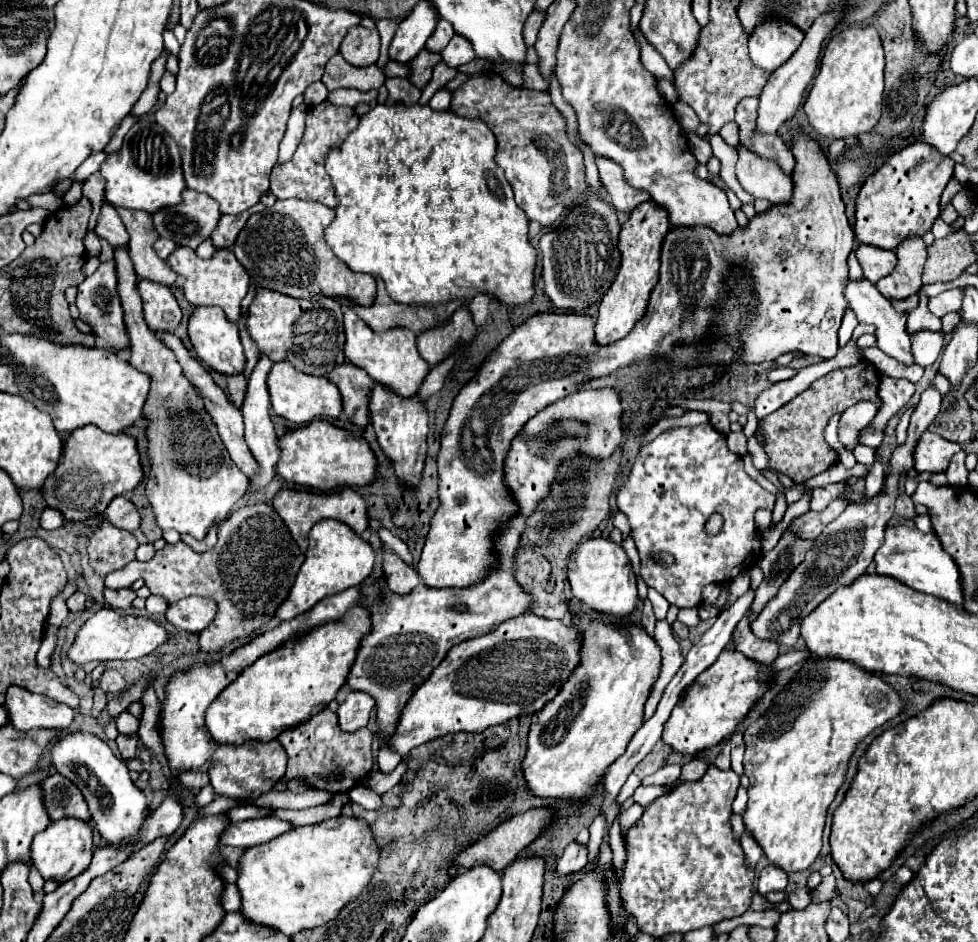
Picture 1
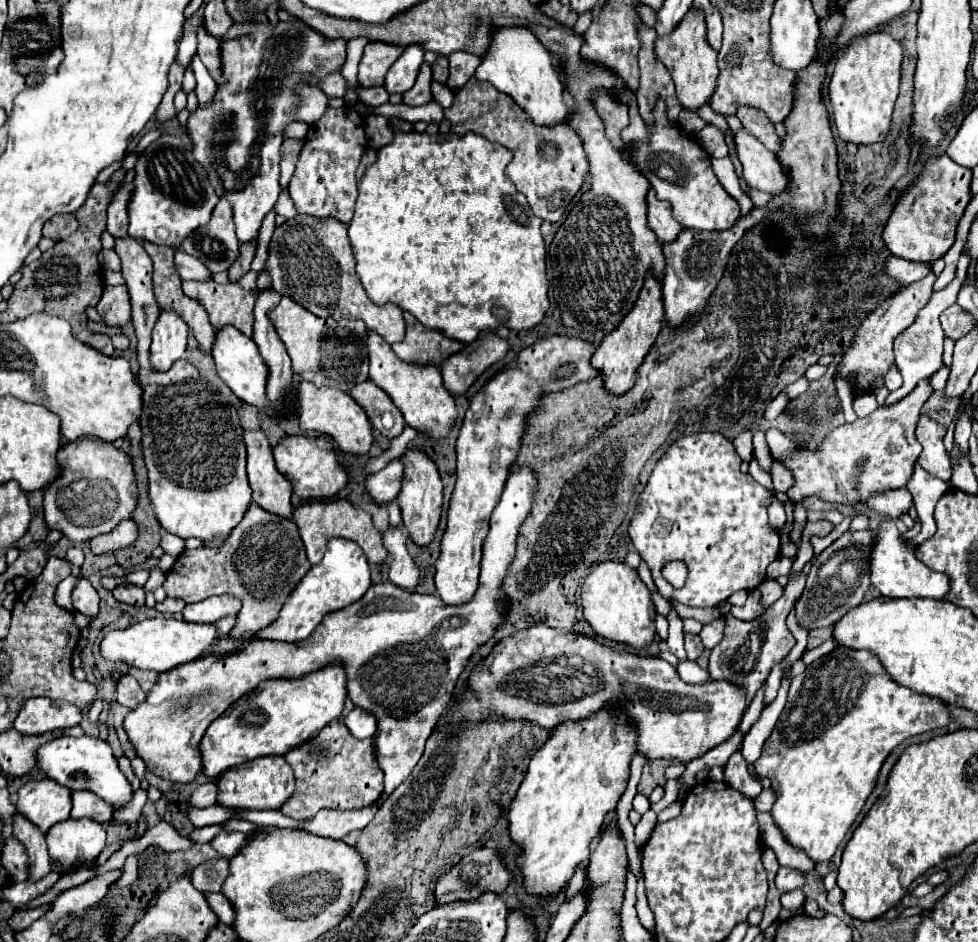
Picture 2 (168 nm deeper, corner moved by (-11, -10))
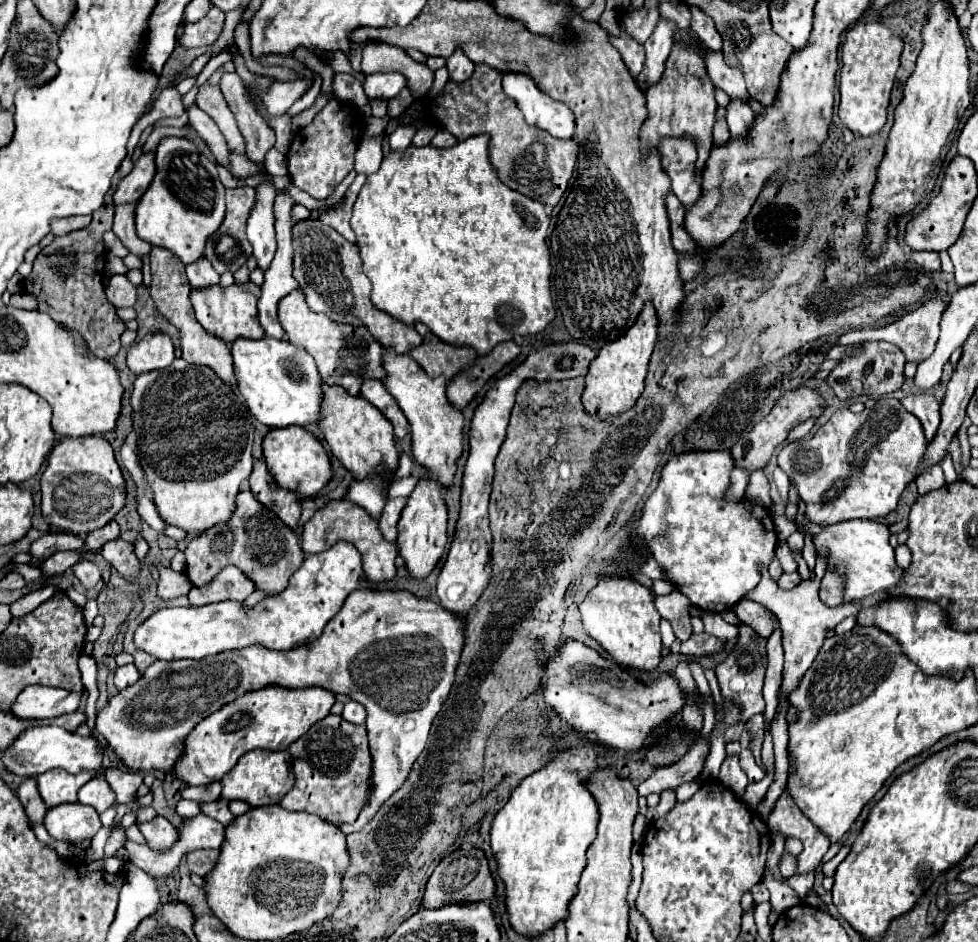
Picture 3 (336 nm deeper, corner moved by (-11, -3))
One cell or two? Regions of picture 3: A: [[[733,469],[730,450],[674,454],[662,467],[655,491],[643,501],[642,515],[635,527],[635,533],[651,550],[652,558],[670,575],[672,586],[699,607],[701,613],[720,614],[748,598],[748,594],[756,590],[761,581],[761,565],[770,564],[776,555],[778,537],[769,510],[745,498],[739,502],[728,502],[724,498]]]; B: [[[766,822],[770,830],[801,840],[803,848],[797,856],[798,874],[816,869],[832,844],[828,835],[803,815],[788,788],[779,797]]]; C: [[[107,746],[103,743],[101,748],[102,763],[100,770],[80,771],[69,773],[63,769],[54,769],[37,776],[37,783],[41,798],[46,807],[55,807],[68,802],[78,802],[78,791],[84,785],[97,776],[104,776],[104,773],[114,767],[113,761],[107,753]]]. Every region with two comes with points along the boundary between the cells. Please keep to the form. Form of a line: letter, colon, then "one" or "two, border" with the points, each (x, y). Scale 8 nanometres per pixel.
A: one
B: one
C: one

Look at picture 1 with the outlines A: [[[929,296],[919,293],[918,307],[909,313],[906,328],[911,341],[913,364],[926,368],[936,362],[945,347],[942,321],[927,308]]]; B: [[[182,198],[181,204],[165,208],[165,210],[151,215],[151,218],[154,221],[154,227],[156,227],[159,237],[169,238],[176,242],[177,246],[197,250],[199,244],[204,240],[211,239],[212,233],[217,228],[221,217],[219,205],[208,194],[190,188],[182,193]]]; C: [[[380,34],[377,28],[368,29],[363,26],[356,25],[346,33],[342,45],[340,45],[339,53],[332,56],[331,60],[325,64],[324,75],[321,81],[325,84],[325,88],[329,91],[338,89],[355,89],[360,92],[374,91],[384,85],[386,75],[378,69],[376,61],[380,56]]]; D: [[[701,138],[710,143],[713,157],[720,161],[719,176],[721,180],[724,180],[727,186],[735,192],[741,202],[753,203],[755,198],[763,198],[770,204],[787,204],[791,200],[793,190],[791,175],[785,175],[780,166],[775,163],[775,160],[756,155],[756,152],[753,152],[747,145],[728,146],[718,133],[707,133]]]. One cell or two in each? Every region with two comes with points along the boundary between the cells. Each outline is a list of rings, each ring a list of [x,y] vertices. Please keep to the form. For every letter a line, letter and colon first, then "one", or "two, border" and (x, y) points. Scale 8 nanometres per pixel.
A: two, border (909, 333), (918, 329), (930, 329), (942, 333)
B: one
C: two, border (339, 52), (354, 66), (369, 65), (371, 63), (375, 65)
D: two, border (737, 147), (737, 159), (734, 167), (736, 179), (745, 191), (755, 197)

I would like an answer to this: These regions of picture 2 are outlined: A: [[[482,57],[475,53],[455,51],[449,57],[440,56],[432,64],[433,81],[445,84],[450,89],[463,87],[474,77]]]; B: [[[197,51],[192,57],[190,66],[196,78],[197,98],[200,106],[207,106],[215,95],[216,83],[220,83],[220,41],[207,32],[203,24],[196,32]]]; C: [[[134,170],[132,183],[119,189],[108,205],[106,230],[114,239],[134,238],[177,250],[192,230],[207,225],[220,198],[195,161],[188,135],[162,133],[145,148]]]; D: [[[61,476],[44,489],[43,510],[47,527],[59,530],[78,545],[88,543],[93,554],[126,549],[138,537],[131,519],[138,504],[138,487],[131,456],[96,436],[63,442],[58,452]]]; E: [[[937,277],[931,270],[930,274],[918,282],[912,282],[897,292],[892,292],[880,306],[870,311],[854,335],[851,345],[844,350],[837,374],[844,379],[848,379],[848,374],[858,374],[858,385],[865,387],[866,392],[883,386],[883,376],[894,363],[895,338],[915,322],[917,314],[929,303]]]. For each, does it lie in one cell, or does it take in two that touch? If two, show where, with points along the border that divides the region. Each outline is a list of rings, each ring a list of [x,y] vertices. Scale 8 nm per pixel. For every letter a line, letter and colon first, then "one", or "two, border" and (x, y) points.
A: two, border (448, 57), (448, 78), (446, 84)
B: two, border (196, 54), (206, 68), (216, 82)
C: two, border (132, 183), (130, 196), (126, 204), (127, 232), (129, 237)
D: two, border (130, 519), (127, 518), (121, 521), (106, 533), (99, 533), (88, 543)
E: one

